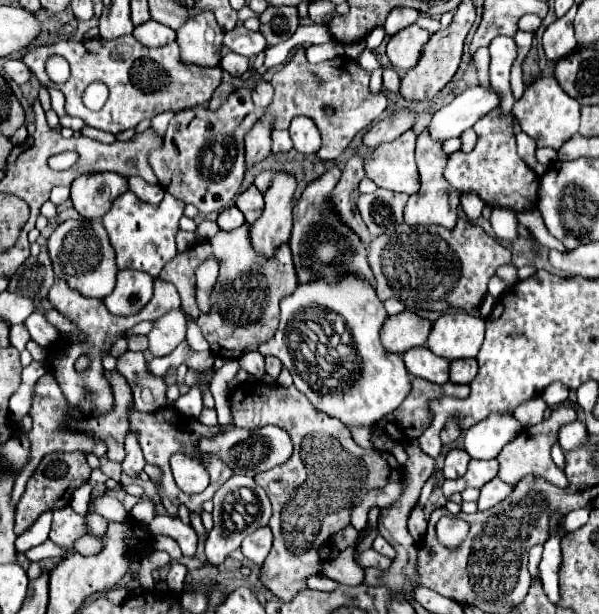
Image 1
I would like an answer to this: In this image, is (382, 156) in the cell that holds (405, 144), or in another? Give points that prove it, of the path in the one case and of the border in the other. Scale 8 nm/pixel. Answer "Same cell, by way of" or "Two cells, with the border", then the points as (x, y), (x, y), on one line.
Same cell, by way of (393, 152)

